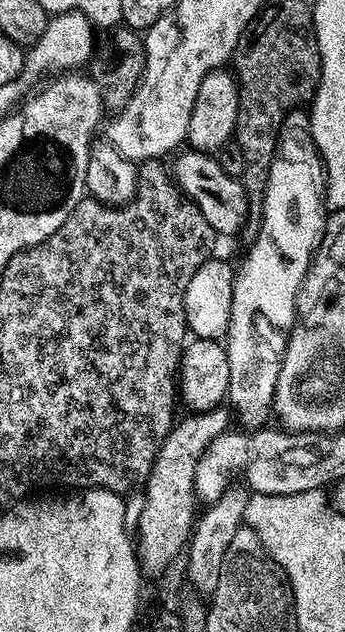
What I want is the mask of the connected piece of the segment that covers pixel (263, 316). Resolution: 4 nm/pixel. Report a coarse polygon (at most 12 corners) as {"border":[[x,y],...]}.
{"border":[[305,109],[280,124],[262,220],[237,263],[228,402],[272,418],[298,293],[322,241]]}

